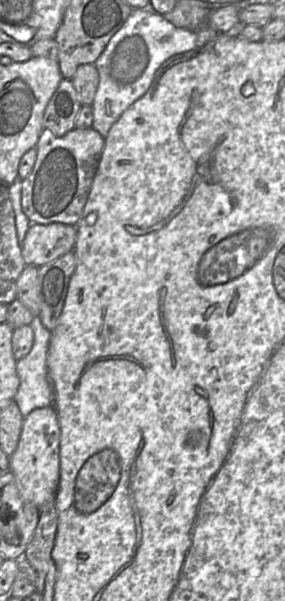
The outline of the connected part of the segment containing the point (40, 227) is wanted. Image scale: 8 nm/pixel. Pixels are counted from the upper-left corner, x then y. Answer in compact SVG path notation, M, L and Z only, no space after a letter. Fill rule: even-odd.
M32 223L22 244L26 265L40 267L74 251L76 228L63 223Z

